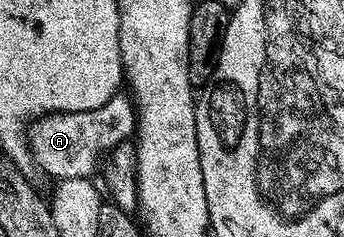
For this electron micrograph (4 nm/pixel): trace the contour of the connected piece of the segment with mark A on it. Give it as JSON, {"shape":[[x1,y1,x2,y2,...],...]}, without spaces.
{"shape":[[120,93,112,97,101,109,92,111,53,111,43,113,30,120,31,128,27,131,27,151,31,159,47,175,52,175,52,180,61,179,85,179,92,176,95,167,95,156,101,151,111,147,118,148,132,138,135,134,137,116,132,103,126,94]]}

